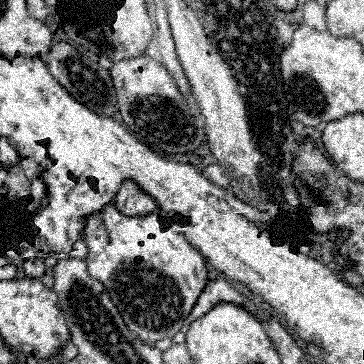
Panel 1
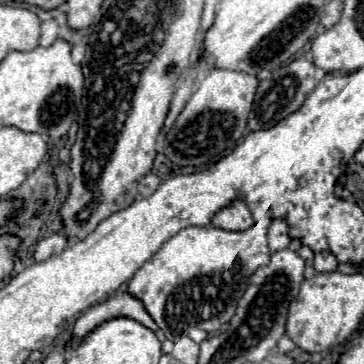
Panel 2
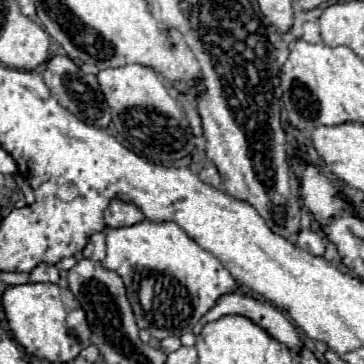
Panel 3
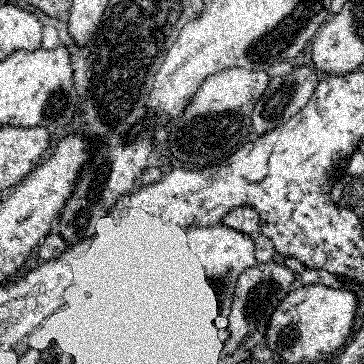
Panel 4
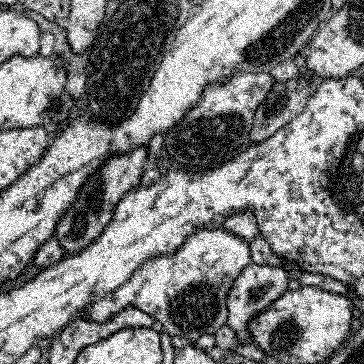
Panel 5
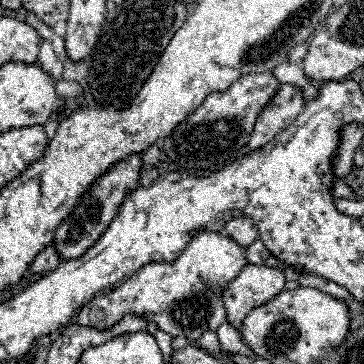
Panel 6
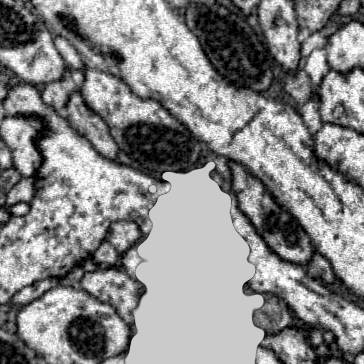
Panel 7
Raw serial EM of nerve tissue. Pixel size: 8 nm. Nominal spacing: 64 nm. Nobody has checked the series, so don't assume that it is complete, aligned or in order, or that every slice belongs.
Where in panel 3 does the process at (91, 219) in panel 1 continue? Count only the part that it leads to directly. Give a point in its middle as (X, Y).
(94, 250)

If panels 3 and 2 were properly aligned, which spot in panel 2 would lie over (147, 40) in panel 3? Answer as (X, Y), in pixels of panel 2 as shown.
(210, 48)

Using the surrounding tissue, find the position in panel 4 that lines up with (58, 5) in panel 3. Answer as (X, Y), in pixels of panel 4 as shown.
(305, 5)

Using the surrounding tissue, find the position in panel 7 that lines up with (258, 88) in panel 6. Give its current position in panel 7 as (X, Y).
(105, 88)

